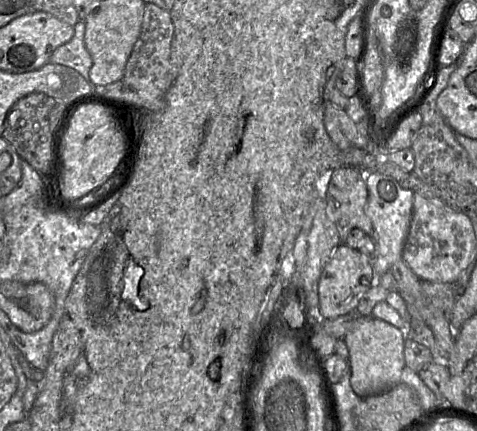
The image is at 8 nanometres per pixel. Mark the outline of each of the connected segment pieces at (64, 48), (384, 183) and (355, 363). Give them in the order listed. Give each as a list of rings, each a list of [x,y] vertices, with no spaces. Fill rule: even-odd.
[[[80,20],[74,26],[74,36],[66,44],[58,47],[50,58],[50,63],[64,65],[79,72],[85,80],[90,81],[90,69],[93,60],[85,42],[85,22]]]
[[[365,172],[365,183],[368,195],[364,211],[372,222],[377,242],[375,258],[369,258],[369,261],[376,274],[384,274],[396,261],[402,259],[412,218],[414,192],[400,186],[394,178],[377,172]]]
[[[357,316],[342,339],[348,348],[348,369],[353,391],[360,397],[385,392],[401,382],[405,364],[406,332],[372,316]]]

